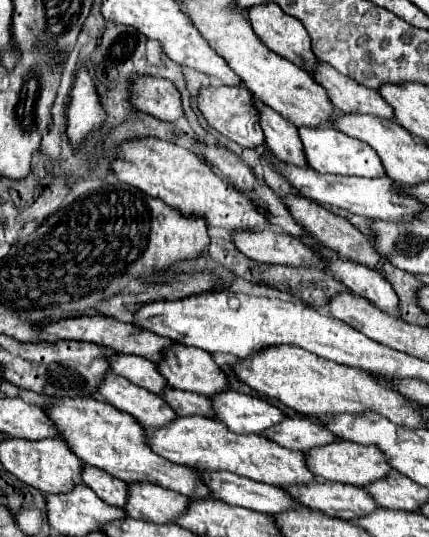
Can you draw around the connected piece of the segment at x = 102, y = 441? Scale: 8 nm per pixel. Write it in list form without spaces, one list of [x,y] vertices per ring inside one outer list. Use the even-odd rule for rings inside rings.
[[[52,397],[50,401],[52,405],[46,407],[48,419],[56,423],[58,435],[68,447],[72,447],[72,453],[76,453],[80,461],[94,465],[122,481],[152,481],[160,487],[180,491],[186,497],[210,497],[208,489],[192,467],[170,463],[148,447],[144,429],[132,419],[132,415],[118,411],[106,401],[96,401],[94,397]]]

